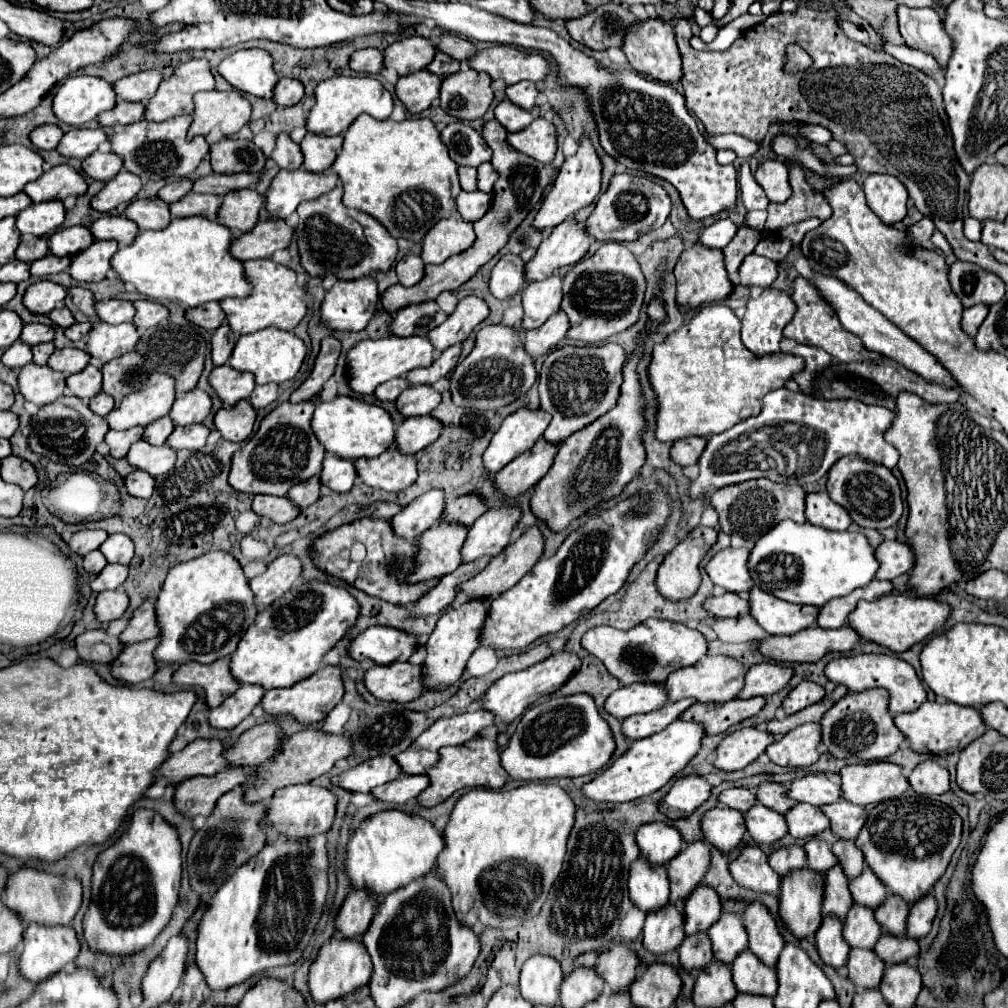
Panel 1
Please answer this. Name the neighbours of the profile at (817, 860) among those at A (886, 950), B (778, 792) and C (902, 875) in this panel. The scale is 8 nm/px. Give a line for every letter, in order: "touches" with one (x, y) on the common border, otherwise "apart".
A: apart
B: apart
C: apart

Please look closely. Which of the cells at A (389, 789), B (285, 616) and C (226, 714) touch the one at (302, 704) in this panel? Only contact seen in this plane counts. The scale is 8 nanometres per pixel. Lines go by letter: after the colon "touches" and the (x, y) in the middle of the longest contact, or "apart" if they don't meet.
A: apart
B: touches (294, 683)
C: touches (260, 699)

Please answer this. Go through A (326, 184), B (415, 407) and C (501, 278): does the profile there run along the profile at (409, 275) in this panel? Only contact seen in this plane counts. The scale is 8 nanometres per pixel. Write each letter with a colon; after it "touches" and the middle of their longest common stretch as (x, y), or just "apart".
A: apart
B: apart
C: apart

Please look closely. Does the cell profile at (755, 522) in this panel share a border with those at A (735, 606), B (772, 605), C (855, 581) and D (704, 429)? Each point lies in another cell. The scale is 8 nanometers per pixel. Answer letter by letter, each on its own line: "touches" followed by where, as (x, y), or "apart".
A: apart
B: apart
C: touches (778, 523)
D: apart

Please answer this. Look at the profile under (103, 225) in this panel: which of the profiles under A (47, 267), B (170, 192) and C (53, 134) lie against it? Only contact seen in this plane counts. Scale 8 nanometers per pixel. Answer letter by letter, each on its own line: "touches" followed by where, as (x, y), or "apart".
A: apart
B: apart
C: apart

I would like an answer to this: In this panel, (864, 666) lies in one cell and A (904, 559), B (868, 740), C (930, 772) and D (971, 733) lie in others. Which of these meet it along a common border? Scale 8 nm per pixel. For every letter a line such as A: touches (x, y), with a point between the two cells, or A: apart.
A: apart
B: touches (875, 688)
C: apart
D: touches (909, 711)

